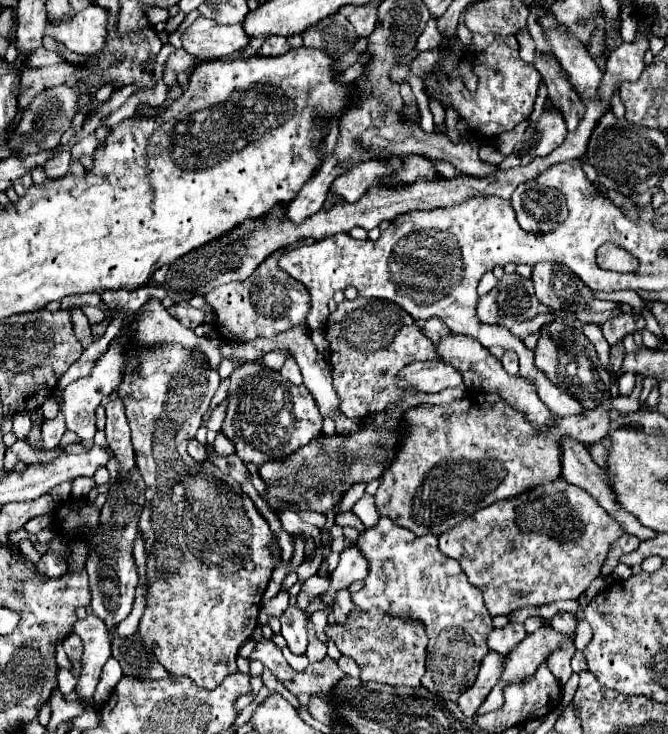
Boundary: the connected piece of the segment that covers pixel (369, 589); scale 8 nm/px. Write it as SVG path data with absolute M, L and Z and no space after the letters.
M381 517L373 529L367 529L363 535L359 535L357 545L369 561L369 575L365 579L365 587L351 595L353 603L363 611L377 607L383 613L401 619L421 619L429 637L427 671L421 679L421 685L431 689L431 693L439 693L439 697L457 701L459 693L467 691L475 683L481 659L487 653L487 633L491 633L493 629L491 615L483 605L483 593L479 593L479 589L475 589L467 581L467 575L463 573L463 569L459 569L459 563L455 559L439 551L435 535L417 537L409 529L403 529L387 521L387 517Z

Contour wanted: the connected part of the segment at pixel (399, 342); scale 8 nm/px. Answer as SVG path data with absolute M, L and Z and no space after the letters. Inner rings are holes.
M357 297L355 301L345 299L337 305L337 309L329 315L327 327L325 327L325 339L331 347L331 371L333 371L333 385L341 399L339 409L347 417L367 417L373 413L385 411L389 403L399 401L405 393L399 393L395 389L395 375L399 369L409 365L411 361L433 361L439 357L435 353L433 343L421 333L421 329L415 325L415 321L409 317L409 313L403 313L399 305L391 301L379 301L379 299L365 299Z

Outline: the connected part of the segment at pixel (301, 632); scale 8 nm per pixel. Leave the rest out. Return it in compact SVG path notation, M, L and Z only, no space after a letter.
M295 605L281 615L281 635L287 641L287 647L295 655L305 655L307 651L307 613Z

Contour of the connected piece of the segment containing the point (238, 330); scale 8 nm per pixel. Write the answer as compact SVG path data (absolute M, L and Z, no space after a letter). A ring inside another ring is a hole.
M285 247L271 253L271 257L267 257L267 261L263 261L263 265L259 265L247 281L235 285L221 285L219 289L205 293L203 299L213 307L215 329L223 339L243 343L255 337L273 337L295 325L307 325L305 315L311 307L311 297L307 297L307 289L303 289L303 283L295 281L289 273L279 269L277 261L279 255L285 251L289 249Z

